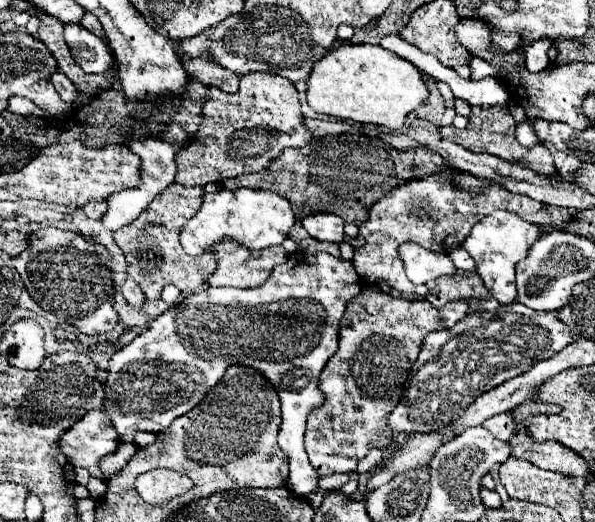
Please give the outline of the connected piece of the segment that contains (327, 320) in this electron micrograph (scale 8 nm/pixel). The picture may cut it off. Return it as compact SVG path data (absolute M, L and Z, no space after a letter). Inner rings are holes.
M299 252L289 258L289 262L273 268L269 280L257 288L209 288L187 296L173 308L159 314L131 344L123 346L109 360L107 368L107 400L101 410L107 414L111 426L115 426L121 442L133 442L133 432L163 432L177 418L193 410L203 396L221 380L229 364L247 364L263 372L275 386L281 398L283 424L279 430L279 446L289 454L289 480L287 488L305 496L317 490L319 476L311 466L304 447L305 422L313 408L323 404L323 392L319 390L319 376L323 366L337 350L339 320L347 308L347 302L359 292L357 272L353 262L333 258L327 252L317 256Z

